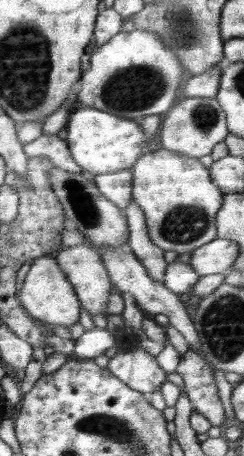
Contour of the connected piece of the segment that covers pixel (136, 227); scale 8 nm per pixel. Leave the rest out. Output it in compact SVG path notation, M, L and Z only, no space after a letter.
M133 198L122 210L130 227L130 240L126 247L140 259L140 262L143 262L143 265L147 267L147 273L152 278L162 282L162 275L168 265L164 259L165 250L150 240L144 212Z

